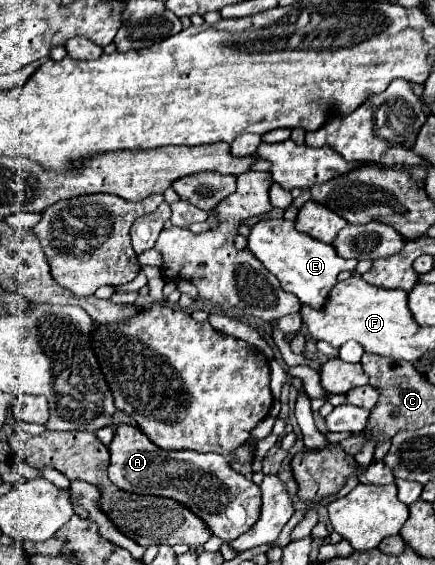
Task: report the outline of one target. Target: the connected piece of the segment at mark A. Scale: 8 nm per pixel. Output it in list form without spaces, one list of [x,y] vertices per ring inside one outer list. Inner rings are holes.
[[[121,424],[109,444],[111,464],[109,480],[133,494],[151,494],[161,498],[173,498],[197,514],[213,536],[233,542],[241,536],[253,522],[257,522],[261,512],[261,492],[251,480],[235,472],[231,464],[221,454],[193,454],[189,450],[163,452],[153,446],[149,438],[135,426]]]

